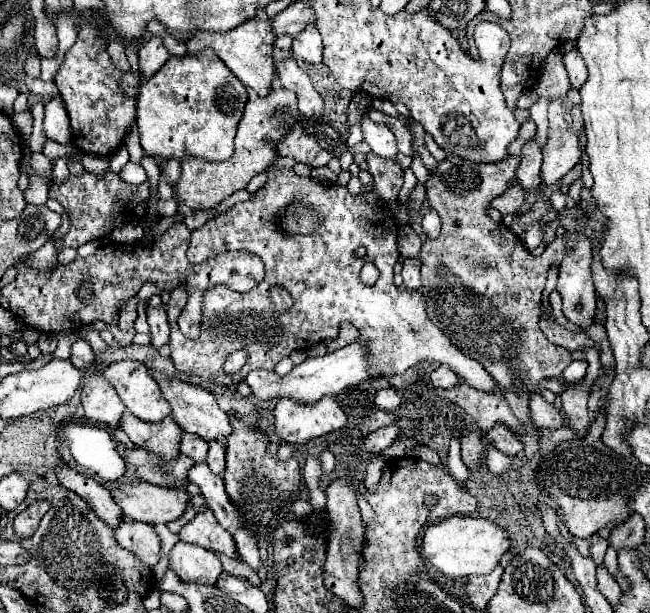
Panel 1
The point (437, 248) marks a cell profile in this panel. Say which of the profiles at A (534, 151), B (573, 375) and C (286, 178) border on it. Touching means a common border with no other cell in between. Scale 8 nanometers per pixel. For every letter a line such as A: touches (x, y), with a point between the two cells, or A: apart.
A: touches (515, 168)
B: touches (564, 368)
C: touches (455, 345)

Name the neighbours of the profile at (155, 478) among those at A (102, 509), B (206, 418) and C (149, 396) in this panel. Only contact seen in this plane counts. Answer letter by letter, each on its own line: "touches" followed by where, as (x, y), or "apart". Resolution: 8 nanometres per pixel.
A: apart
B: apart
C: apart

